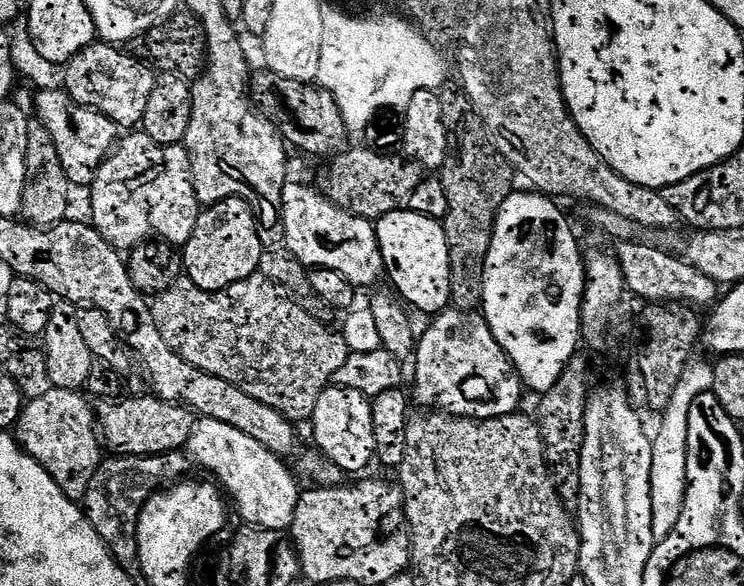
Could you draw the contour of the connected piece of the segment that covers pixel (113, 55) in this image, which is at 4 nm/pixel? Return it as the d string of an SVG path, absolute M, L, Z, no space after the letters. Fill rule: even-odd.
M107 42L91 44L67 65L64 80L72 99L106 115L121 129L132 130L143 125L150 94L154 94L158 76L145 61L135 54L127 56L123 47Z

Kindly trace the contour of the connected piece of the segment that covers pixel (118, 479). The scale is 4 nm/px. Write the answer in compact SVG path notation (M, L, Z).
M178 451L165 452L163 456L116 456L112 460L105 459L94 474L86 497L86 515L121 564L137 563L136 531L142 510L154 493L179 477L176 475L189 460L184 455L183 451Z

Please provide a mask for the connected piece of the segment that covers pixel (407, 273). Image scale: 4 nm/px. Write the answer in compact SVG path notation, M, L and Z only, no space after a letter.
M408 211L391 212L375 221L386 276L413 309L439 314L449 307L452 298L452 251L448 234L441 221L439 224L432 216Z

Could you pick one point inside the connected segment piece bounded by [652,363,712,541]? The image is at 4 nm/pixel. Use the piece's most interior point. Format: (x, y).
(670, 444)

